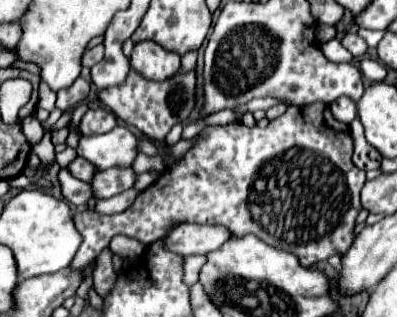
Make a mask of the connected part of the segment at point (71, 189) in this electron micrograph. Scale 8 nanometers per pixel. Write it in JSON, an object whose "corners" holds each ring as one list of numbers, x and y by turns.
{"corners":[[61,169,61,171,59,171,59,183,61,183,63,197,65,197,69,203,73,203,73,205,85,205,85,203,89,203,91,199,95,199,91,185,79,181,77,177,73,177,69,169]]}

